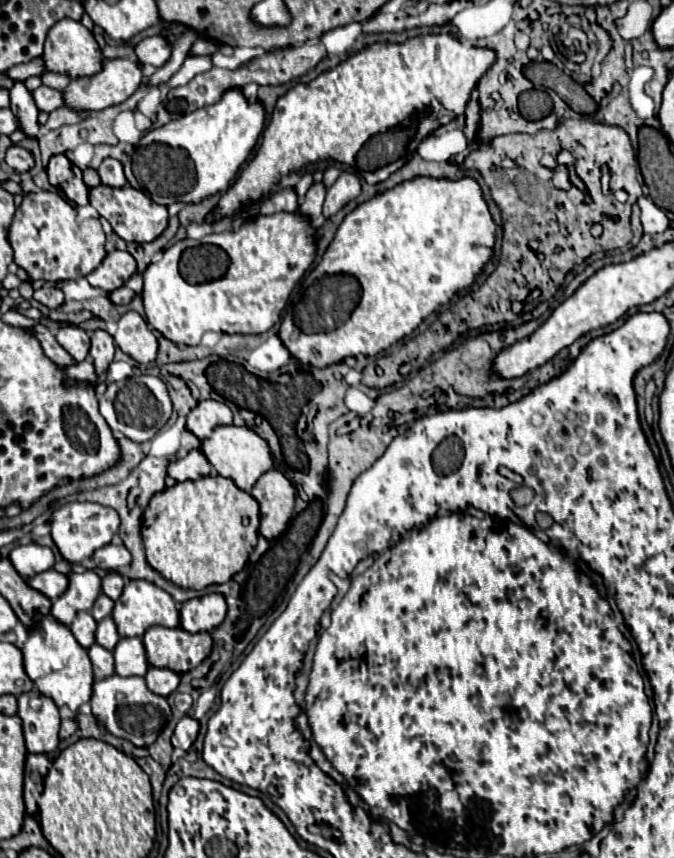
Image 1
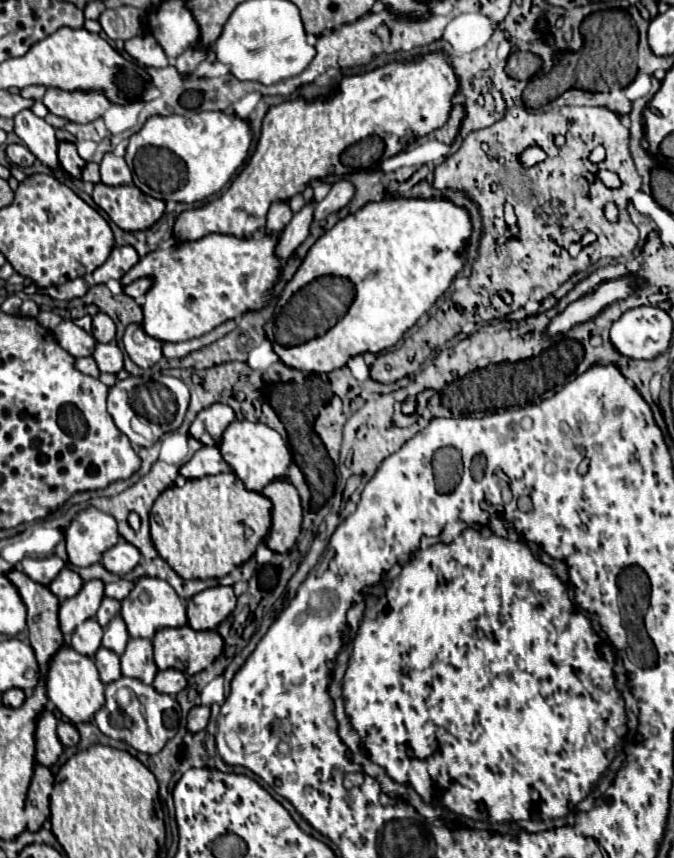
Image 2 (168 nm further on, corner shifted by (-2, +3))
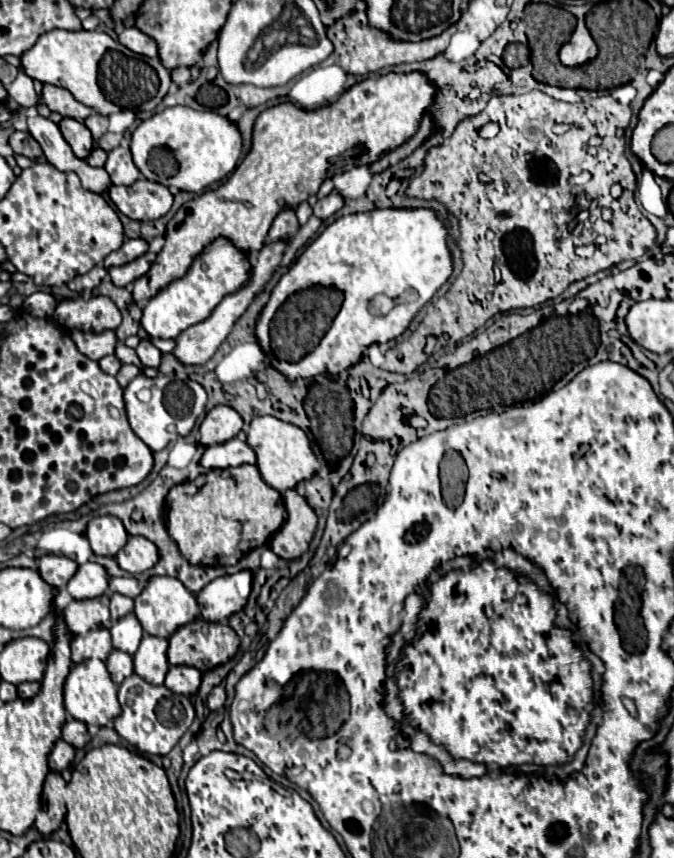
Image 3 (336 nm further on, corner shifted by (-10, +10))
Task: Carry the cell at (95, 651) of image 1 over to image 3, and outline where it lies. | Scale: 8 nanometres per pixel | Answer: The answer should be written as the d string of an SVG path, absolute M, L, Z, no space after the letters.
M112 650L108 660L106 660L106 668L112 676L112 680L116 684L120 684L126 676L130 676L134 672L134 666L132 666L132 656L122 652L122 650Z

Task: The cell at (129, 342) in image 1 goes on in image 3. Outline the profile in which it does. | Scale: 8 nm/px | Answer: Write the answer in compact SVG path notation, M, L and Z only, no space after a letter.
M150 338L140 340L140 344L136 348L136 354L138 354L142 366L152 366L152 368L158 368L160 358L162 358L162 352L150 342Z

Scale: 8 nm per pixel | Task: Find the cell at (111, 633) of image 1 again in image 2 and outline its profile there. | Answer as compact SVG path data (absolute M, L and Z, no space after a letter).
M114 617L114 621L110 621L110 625L104 629L104 637L102 637L102 647L114 651L116 655L122 655L126 649L130 635L126 633L126 623L122 621L122 617Z

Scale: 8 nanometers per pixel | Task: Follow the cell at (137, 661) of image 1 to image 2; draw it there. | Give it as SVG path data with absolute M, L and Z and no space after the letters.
M130 639L120 661L122 661L122 675L134 677L146 685L152 685L152 681L158 673L158 667L156 667L154 655L152 655L152 641Z

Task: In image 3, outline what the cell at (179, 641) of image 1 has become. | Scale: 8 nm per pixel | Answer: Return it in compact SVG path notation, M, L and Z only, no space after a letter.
M202 618L180 626L170 638L168 638L168 662L172 666L184 664L184 666L194 666L200 672L206 672L218 664L228 662L236 652L238 652L240 640L236 636L236 632L228 626L228 624L214 624L214 622L206 622Z

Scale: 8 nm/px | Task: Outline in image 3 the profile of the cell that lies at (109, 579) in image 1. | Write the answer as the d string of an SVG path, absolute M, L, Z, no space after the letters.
M122 576L122 578L110 578L110 592L118 592L130 598L136 598L142 592L142 584L134 576Z

